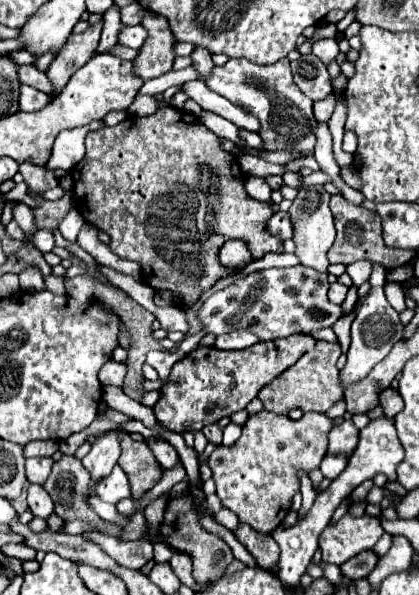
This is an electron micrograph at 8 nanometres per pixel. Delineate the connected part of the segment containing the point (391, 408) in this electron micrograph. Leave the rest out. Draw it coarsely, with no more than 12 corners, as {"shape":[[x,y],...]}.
{"shape":[[394,388],[380,392],[380,406],[388,418],[402,410],[402,398]]}

